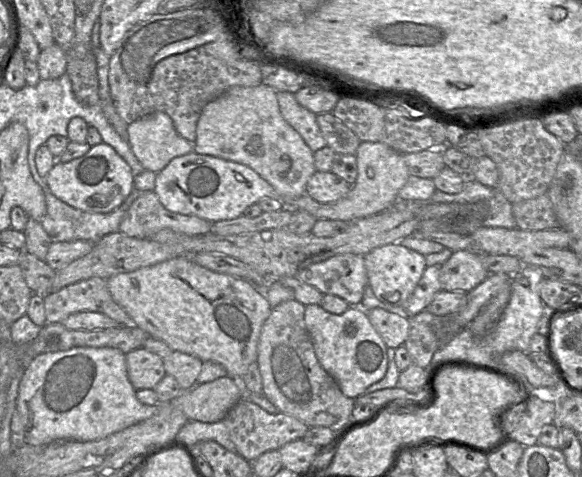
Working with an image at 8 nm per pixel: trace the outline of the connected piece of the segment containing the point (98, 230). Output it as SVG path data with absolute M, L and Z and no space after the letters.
M31 173L35 182L42 188L45 203L46 203L46 214L41 220L41 224L47 234L51 237L52 242L69 242L76 240L85 240L92 243L97 243L105 235L110 233L119 232L120 223L126 214L127 210L134 202L134 200L140 195L140 191L133 189L129 196L124 202L108 213L92 213L86 212L80 209L76 209L65 202L56 198L50 191L46 179L42 178L39 173Z

